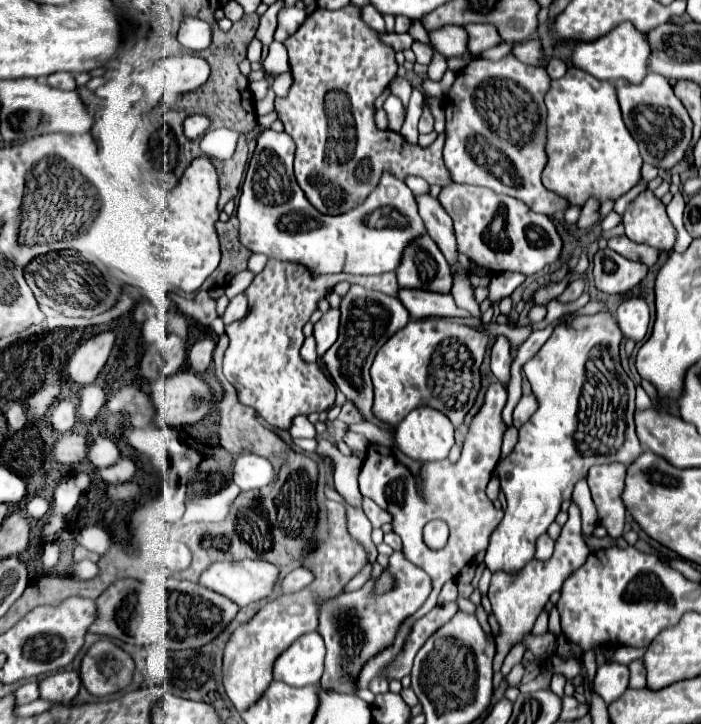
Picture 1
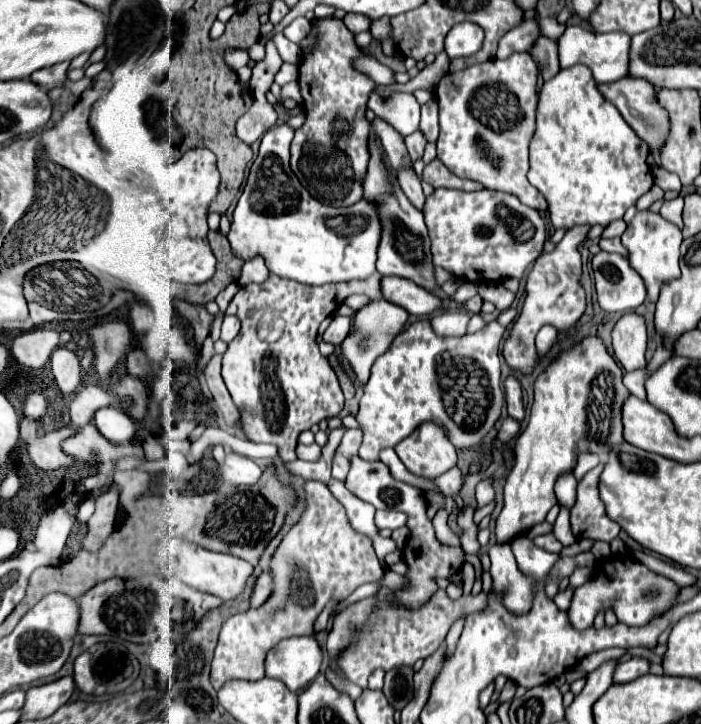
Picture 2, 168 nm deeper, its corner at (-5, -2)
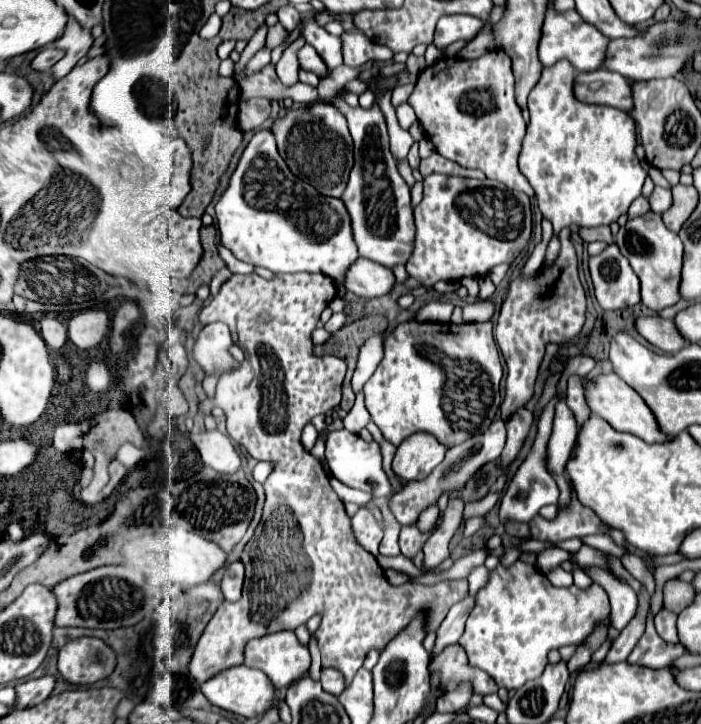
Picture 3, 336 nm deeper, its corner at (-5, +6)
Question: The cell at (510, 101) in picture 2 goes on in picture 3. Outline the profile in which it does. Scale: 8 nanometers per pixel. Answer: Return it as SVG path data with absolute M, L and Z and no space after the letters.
M493 49L479 59L439 59L427 67L413 95L407 99L421 121L435 151L461 167L481 169L489 179L497 179L509 189L533 197L533 187L519 171L517 159L525 137L525 119L515 99L515 75L511 57Z

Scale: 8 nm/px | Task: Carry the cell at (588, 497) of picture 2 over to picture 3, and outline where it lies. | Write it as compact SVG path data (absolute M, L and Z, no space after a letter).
M569 481L571 487L571 503L567 509L559 509L555 519L543 519L543 517L535 517L529 523L529 531L531 537L539 539L539 541L565 541L565 539L573 539L573 537L585 537L585 535L599 535L605 533L607 529L611 529L607 523L603 523L597 513L589 507L585 507L579 499L577 493L573 489L573 483Z

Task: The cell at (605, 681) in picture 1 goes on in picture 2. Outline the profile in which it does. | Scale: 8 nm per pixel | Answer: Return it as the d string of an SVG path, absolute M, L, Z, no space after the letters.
M631 657L629 661L619 663L619 667L615 669L613 679L617 683L629 683L629 681L633 681L633 679L645 675L645 673L649 673L649 659L645 659L645 657Z

